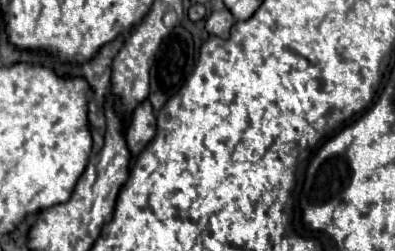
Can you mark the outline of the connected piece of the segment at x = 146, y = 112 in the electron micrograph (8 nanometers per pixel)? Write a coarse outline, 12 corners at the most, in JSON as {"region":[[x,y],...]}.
{"region":[[145,100],[125,134],[133,160],[155,136],[155,114]]}

